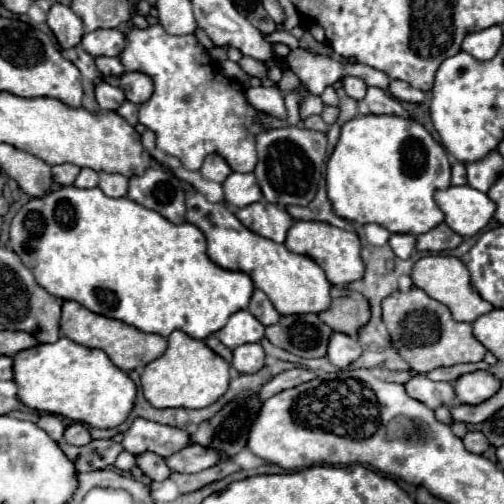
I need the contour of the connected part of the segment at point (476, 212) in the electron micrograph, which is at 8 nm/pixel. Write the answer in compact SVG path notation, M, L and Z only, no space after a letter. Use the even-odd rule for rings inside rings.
M467 184L435 192L435 202L445 214L445 224L459 236L479 234L497 210L495 202L487 194Z

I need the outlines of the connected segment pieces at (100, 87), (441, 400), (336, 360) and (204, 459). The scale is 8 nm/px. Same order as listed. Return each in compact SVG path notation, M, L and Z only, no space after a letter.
M99 82L95 86L95 98L97 98L97 104L101 108L101 112L109 112L109 110L117 110L125 96L123 96L123 90L121 88L115 88L107 82Z
M417 374L417 376L411 376L403 386L411 398L423 402L433 410L441 404L449 404L455 400L453 382L433 382L427 376Z
M335 332L331 336L331 346L327 350L327 358L337 368L347 368L351 362L355 362L361 356L361 352L363 350L355 338Z
M185 446L183 450L171 454L167 460L167 466L173 472L183 472L183 474L193 474L193 472L201 472L209 466L213 466L215 462L221 460L221 454L217 450L207 450L203 446Z

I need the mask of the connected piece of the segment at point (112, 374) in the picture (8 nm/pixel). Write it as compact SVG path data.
M65 336L55 344L39 344L13 356L17 398L39 412L57 414L91 428L117 428L129 416L137 388L103 350L85 348Z

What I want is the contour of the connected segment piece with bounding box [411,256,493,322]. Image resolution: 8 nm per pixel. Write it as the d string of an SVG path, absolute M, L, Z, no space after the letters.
M427 256L427 258L417 260L413 266L413 272L411 272L411 280L427 296L435 298L437 302L443 302L451 310L453 318L459 322L475 322L475 318L493 310L493 306L487 300L483 300L479 296L479 292L471 286L469 270L455 256Z

